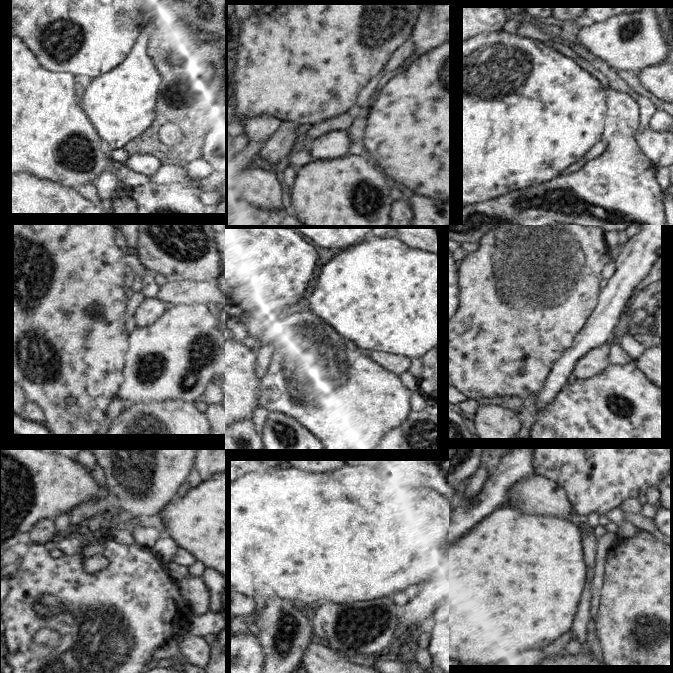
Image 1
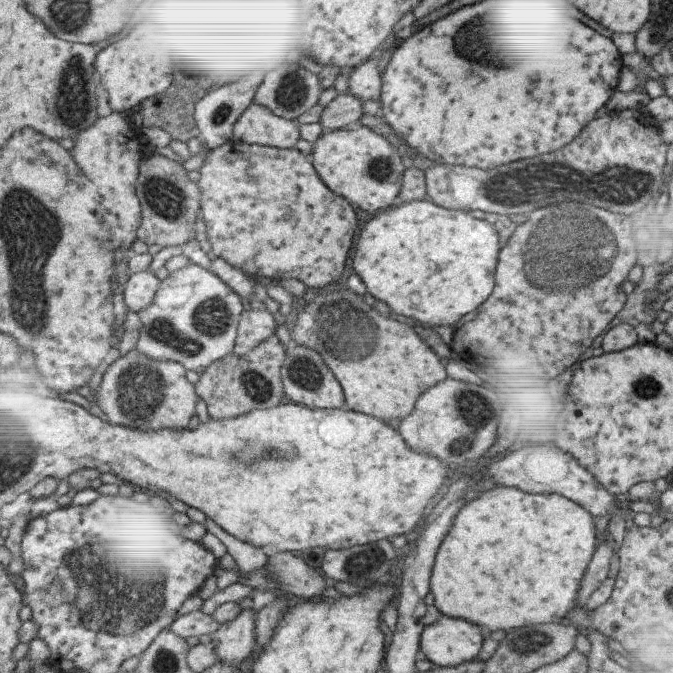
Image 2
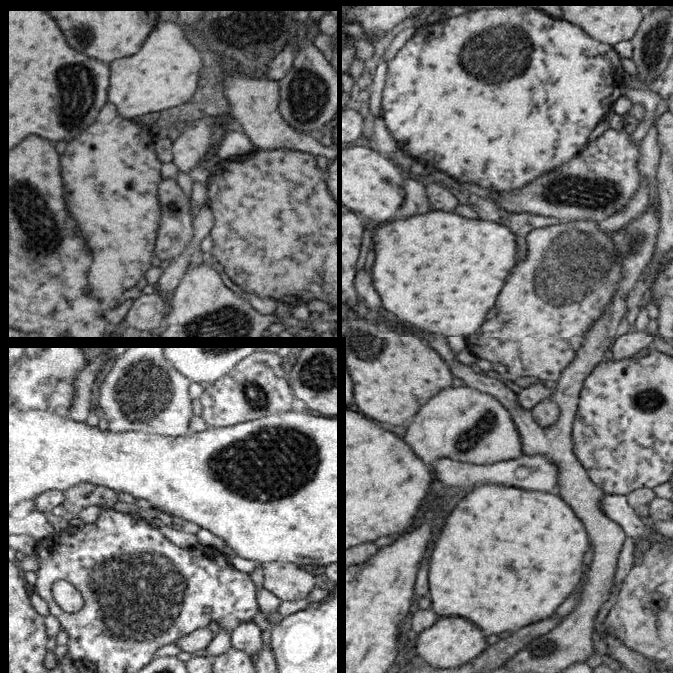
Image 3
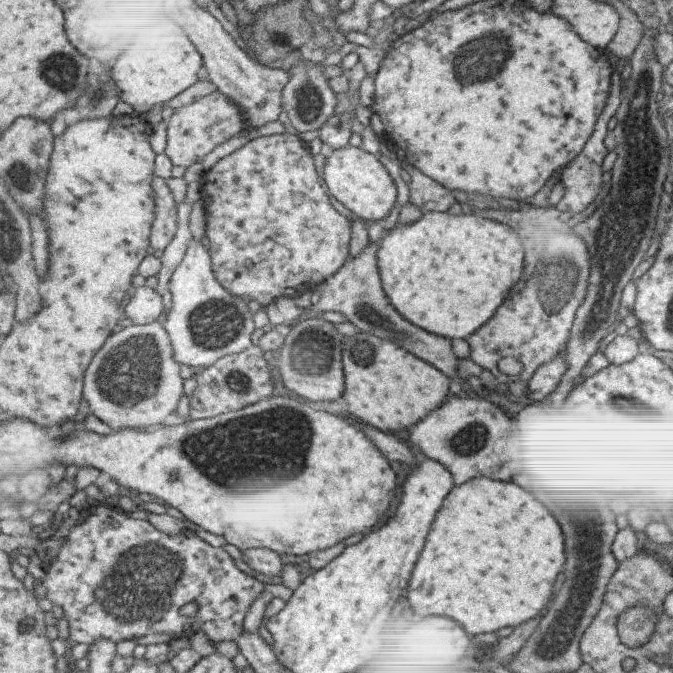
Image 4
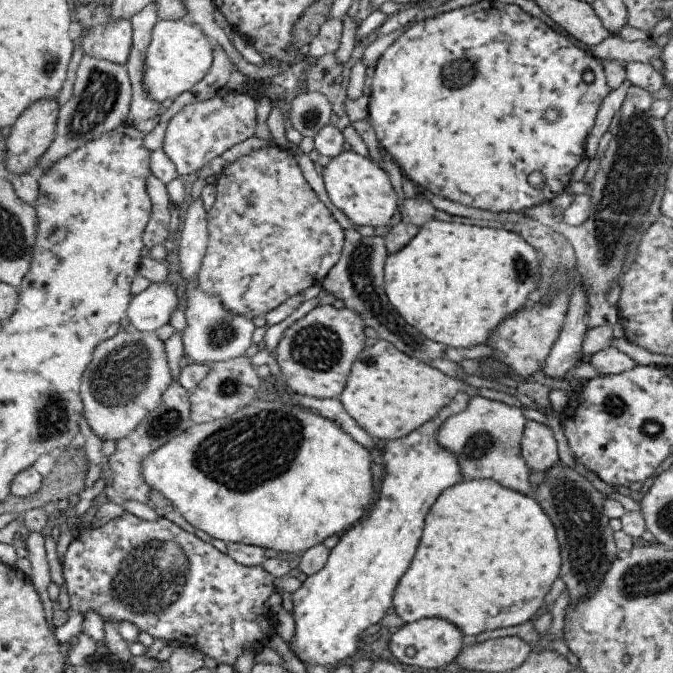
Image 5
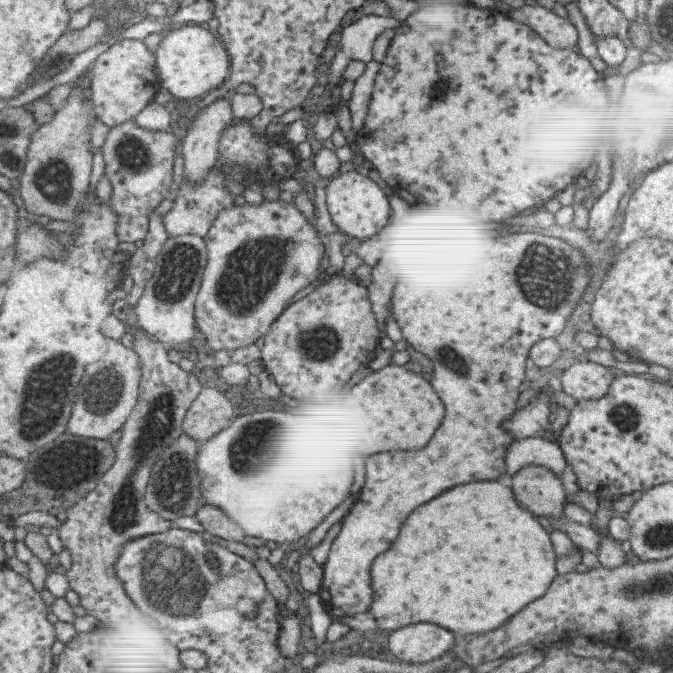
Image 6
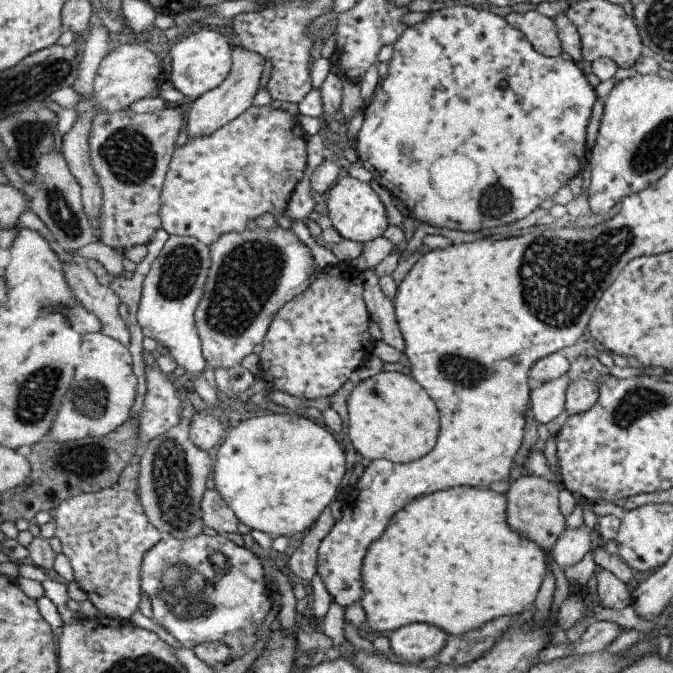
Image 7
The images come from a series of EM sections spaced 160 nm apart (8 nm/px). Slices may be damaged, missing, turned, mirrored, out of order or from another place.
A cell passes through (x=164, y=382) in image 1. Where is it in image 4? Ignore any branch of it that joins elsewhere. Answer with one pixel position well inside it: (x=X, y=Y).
(x=204, y=322)

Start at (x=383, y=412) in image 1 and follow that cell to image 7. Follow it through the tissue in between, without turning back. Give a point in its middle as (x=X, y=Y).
(x=390, y=417)

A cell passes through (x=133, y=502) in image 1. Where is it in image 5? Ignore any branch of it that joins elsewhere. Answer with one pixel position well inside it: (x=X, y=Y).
(x=126, y=376)

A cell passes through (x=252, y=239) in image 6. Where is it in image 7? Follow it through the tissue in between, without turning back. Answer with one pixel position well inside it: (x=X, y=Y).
(x=253, y=274)

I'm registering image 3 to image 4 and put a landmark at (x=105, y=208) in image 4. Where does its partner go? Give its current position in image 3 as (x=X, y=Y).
(x=113, y=219)

